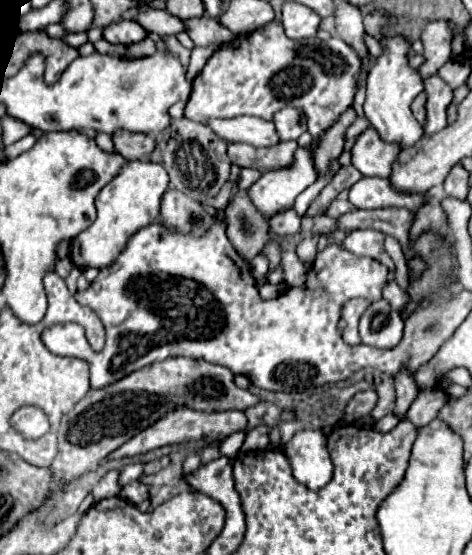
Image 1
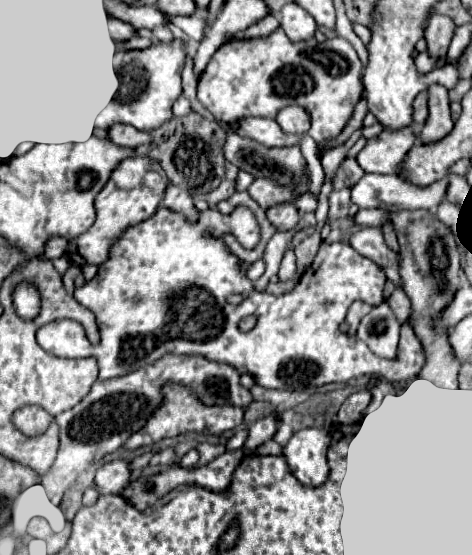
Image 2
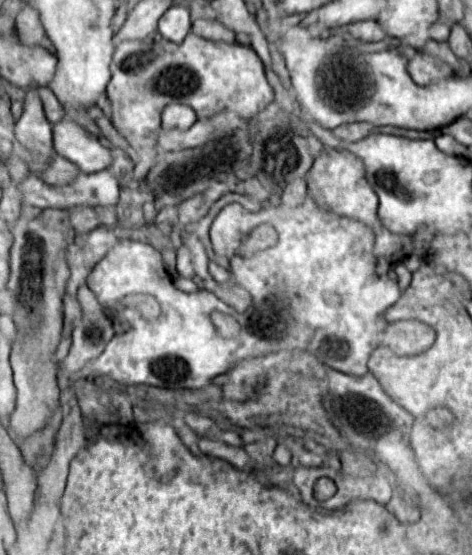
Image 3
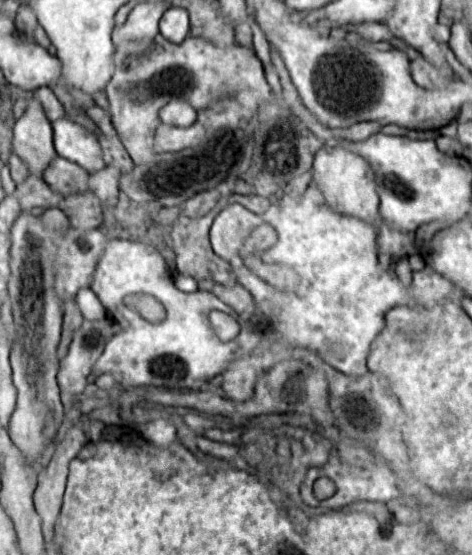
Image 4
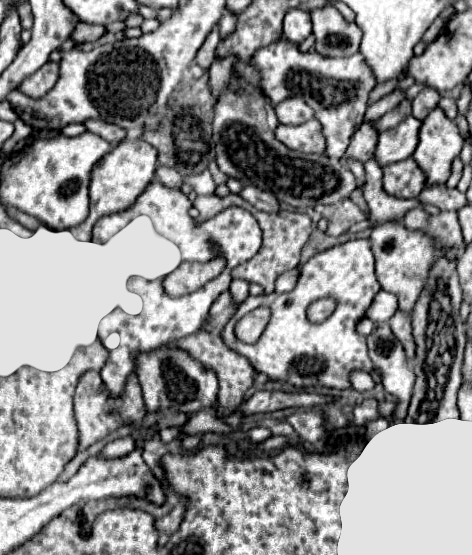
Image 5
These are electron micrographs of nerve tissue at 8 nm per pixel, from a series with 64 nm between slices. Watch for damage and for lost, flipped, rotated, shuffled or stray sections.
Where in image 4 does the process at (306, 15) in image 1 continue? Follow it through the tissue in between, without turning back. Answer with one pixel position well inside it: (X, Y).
(173, 26)

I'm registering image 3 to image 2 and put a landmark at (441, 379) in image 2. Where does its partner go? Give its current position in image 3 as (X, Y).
(30, 379)

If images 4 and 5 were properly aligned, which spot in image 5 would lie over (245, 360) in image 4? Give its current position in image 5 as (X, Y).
(226, 360)

